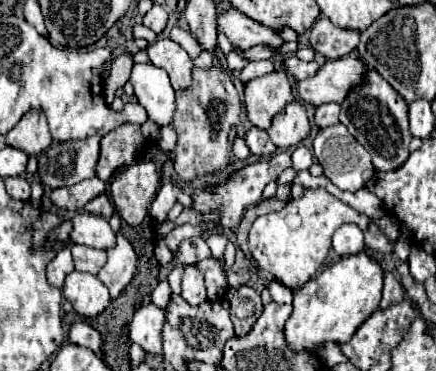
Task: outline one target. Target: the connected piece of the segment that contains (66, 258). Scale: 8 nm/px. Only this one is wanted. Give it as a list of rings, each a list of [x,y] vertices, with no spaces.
[[[67,245],[65,249],[61,249],[57,253],[57,257],[49,263],[47,267],[47,281],[55,287],[63,287],[65,277],[73,271],[73,255],[71,255],[71,247]]]

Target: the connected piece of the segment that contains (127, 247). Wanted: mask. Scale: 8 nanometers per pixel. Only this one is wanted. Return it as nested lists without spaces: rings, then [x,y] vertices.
[[[117,233],[117,243],[115,247],[107,249],[107,263],[97,273],[97,277],[107,285],[111,299],[115,299],[133,281],[135,265],[137,257],[131,243],[121,233]]]

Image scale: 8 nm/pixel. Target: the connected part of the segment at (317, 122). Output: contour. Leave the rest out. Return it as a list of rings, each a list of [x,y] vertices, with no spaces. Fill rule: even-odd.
[[[327,103],[327,105],[319,105],[315,109],[315,115],[313,115],[313,125],[317,129],[325,129],[325,127],[331,127],[331,125],[337,125],[339,123],[339,105],[337,103]]]

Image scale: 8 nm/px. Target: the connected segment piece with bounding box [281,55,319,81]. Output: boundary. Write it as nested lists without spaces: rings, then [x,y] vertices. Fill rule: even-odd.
[[[285,55],[283,57],[283,69],[295,79],[303,79],[303,77],[311,77],[311,73],[315,73],[315,69],[319,69],[319,63],[311,61],[311,63],[303,63],[301,59],[297,59],[295,55]]]

